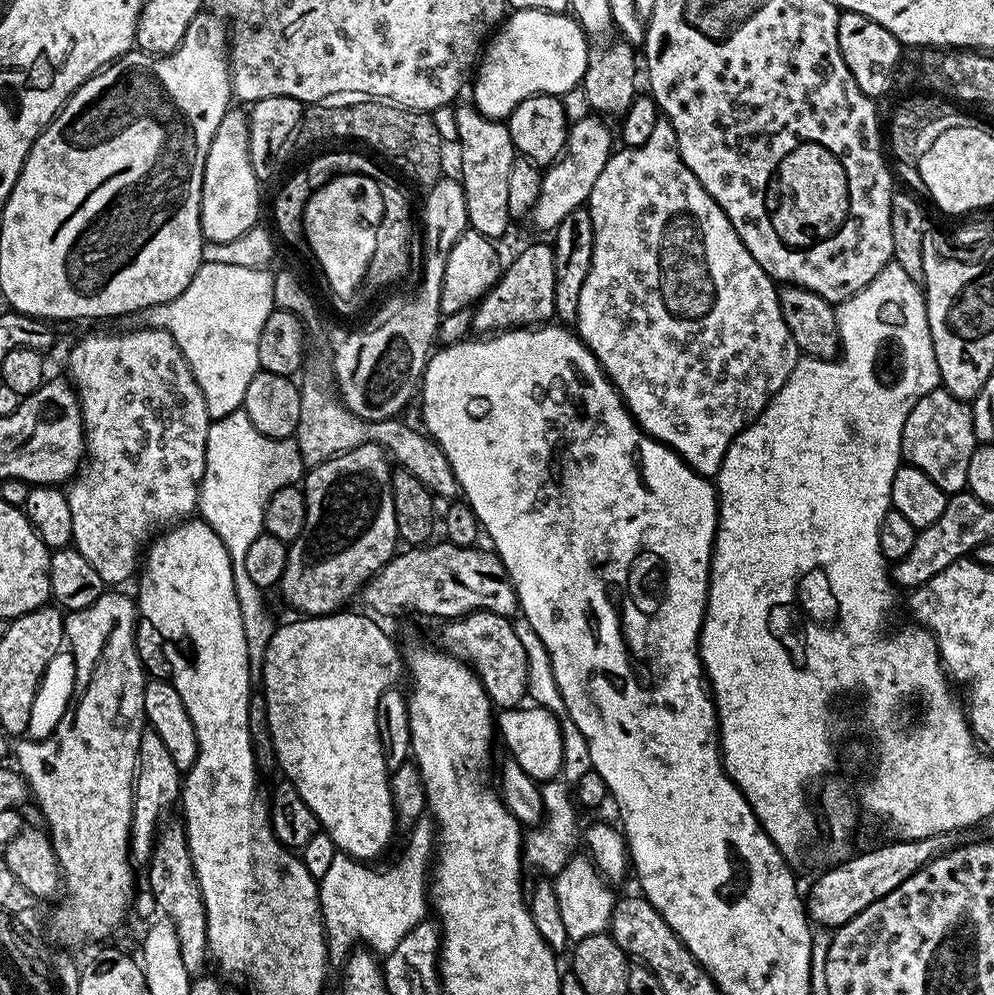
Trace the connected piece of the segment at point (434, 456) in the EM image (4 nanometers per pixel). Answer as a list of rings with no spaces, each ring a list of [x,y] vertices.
[[[316,378],[301,379],[299,390],[298,426],[294,439],[307,467],[316,467],[338,453],[348,452],[360,445],[379,444],[393,459],[398,458],[399,467],[414,474],[439,499],[452,500],[459,495],[459,484],[445,452],[419,429],[414,430],[399,417],[380,420],[358,418],[334,396],[332,398]]]

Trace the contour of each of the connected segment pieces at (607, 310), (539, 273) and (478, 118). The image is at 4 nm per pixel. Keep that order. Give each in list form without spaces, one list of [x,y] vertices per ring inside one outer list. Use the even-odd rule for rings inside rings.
[[[590,114],[587,118],[569,125],[567,146],[564,148],[563,155],[544,172],[543,190],[540,191],[538,202],[532,209],[530,218],[540,229],[550,232],[556,228],[562,218],[570,214],[570,211],[586,204],[594,230],[594,258],[590,262],[590,274],[586,274],[586,282],[582,282],[582,295],[578,297],[575,331],[584,341],[584,345],[594,354],[594,358],[598,358],[612,385],[620,391],[624,406],[631,412],[636,423],[649,436],[660,440],[667,448],[673,448],[698,476],[712,478],[722,466],[722,458],[726,458],[726,450],[730,442],[743,428],[753,424],[764,413],[764,408],[772,401],[774,394],[778,394],[786,378],[790,378],[802,353],[784,321],[777,285],[771,276],[764,273],[762,266],[754,262],[750,250],[746,250],[742,238],[738,238],[730,218],[726,218],[718,202],[714,202],[714,198],[706,194],[702,182],[694,178],[690,166],[682,162],[674,126],[670,126],[670,122],[662,118],[654,126],[645,144],[637,148],[621,147],[620,152],[610,157],[614,134],[613,131],[611,134],[607,124],[609,123],[603,117]]]
[[[551,243],[528,244],[500,273],[495,286],[481,296],[472,313],[472,328],[480,334],[495,334],[509,328],[543,326],[555,317],[554,310],[554,254]]]
[[[466,102],[456,112],[456,140],[460,143],[458,179],[466,194],[468,227],[478,230],[478,234],[490,241],[499,241],[499,236],[508,232],[508,179],[510,166],[514,166],[518,158],[508,125],[484,117],[476,107]]]

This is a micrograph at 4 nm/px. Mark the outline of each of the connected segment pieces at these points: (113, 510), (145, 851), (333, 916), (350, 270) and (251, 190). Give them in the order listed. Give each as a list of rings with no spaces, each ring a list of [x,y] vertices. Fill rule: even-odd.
[[[139,326],[133,332],[96,332],[93,336],[88,336],[85,340],[80,340],[72,348],[72,353],[68,356],[68,372],[70,377],[70,383],[76,393],[76,399],[80,406],[80,416],[84,420],[84,438],[86,441],[86,463],[81,467],[78,475],[75,477],[74,483],[67,489],[66,495],[70,502],[70,519],[74,522],[74,530],[72,531],[72,544],[82,554],[82,558],[86,558],[86,562],[90,562],[90,566],[94,566],[94,571],[98,574],[98,578],[102,578],[105,585],[108,586],[124,586],[128,579],[135,577],[138,572],[138,565],[142,560],[142,549],[145,547],[146,539],[144,535],[147,534],[151,528],[163,529],[165,526],[175,525],[177,522],[183,522],[193,515],[197,511],[200,502],[200,483],[204,477],[204,467],[206,466],[206,438],[208,437],[209,418],[208,411],[206,410],[206,398],[202,398],[202,390],[198,386],[196,379],[192,377],[192,371],[190,366],[186,362],[186,358],[178,350],[178,346],[174,342],[170,334],[166,334],[160,328],[150,328],[147,326]]]
[[[145,727],[140,735],[140,749],[136,755],[136,779],[132,782],[132,838],[130,855],[137,865],[147,865],[152,858],[152,847],[156,844],[156,834],[161,827],[160,815],[173,803],[177,803],[182,791],[182,774],[170,758],[170,750],[162,743],[162,738],[153,728]]]
[[[429,813],[419,816],[418,822],[409,831],[410,836],[404,852],[397,860],[396,864],[382,872],[376,872],[370,868],[367,863],[358,861],[352,856],[348,856],[342,851],[337,851],[334,859],[330,862],[329,869],[326,870],[322,877],[317,881],[319,890],[320,912],[323,915],[324,933],[327,938],[328,959],[331,965],[340,966],[346,962],[347,957],[353,948],[354,942],[360,938],[372,947],[375,955],[385,957],[402,942],[402,938],[406,936],[414,928],[426,918],[424,912],[424,904],[426,908],[426,864],[431,863],[434,847],[436,844],[436,835],[438,829],[435,821]]]
[[[339,176],[313,191],[304,210],[303,239],[328,279],[333,297],[349,293],[368,263],[373,245],[372,225],[379,220],[382,184],[371,176]]]
[[[229,107],[218,122],[206,166],[202,170],[202,198],[200,199],[200,228],[205,241],[230,242],[257,227],[260,216],[260,188],[262,182],[254,174],[248,154],[248,118],[243,107]]]

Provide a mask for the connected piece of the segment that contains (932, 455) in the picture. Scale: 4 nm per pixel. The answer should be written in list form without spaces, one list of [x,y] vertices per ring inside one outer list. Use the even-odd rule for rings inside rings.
[[[941,386],[923,395],[915,403],[913,410],[910,410],[910,414],[907,415],[906,424],[902,430],[900,450],[901,457],[907,463],[928,474],[943,492],[952,495],[967,489],[967,471],[970,466],[970,457],[976,449],[977,443],[971,405],[967,401],[954,398],[952,394]]]

